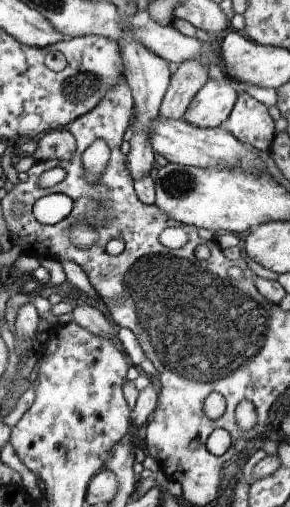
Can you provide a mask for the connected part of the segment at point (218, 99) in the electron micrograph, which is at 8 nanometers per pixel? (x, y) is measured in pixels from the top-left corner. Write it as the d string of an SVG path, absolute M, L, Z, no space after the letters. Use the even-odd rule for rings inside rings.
M227 75L222 81L208 79L182 118L197 128L217 128L229 118L240 91L241 87Z

